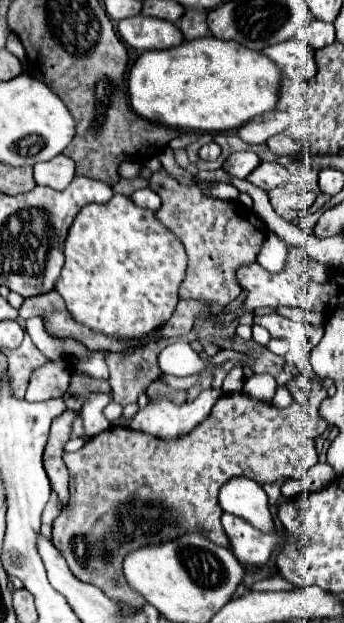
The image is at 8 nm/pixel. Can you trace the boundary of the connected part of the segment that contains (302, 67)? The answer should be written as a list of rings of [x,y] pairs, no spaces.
[[[308,25],[300,27],[296,35],[290,41],[284,41],[282,45],[270,45],[270,49],[264,49],[262,53],[274,61],[282,75],[292,81],[310,81],[316,75],[316,61],[314,61],[314,49],[306,45],[304,33]]]

